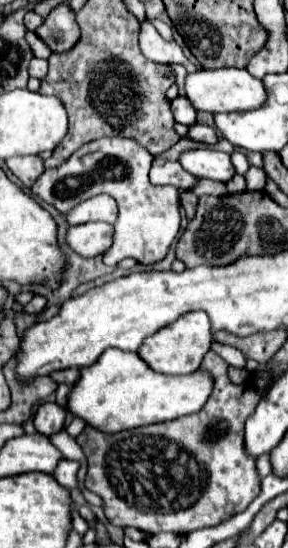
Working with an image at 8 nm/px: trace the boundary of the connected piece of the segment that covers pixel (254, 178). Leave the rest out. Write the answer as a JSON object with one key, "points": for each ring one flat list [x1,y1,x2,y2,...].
{"points":[[250,166,250,170,246,172,248,190,262,190,262,188,264,188,264,180,266,180,266,172,264,172,262,168]]}

